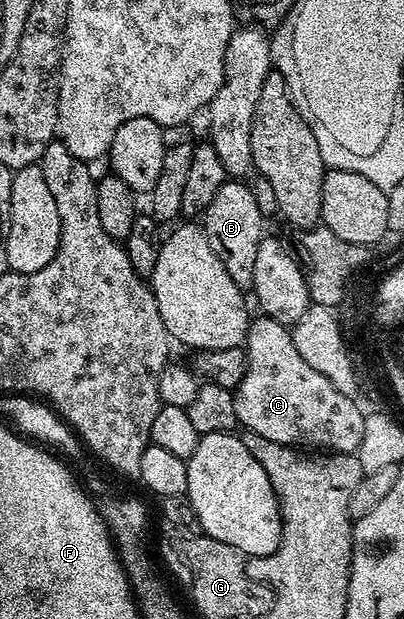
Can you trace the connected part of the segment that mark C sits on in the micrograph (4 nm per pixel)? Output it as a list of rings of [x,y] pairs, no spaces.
[[[265,315],[255,316],[246,331],[244,352],[246,373],[233,390],[238,424],[243,430],[281,445],[357,454],[360,439],[364,439],[364,409],[355,398],[336,391],[320,371],[304,363],[287,326]]]

